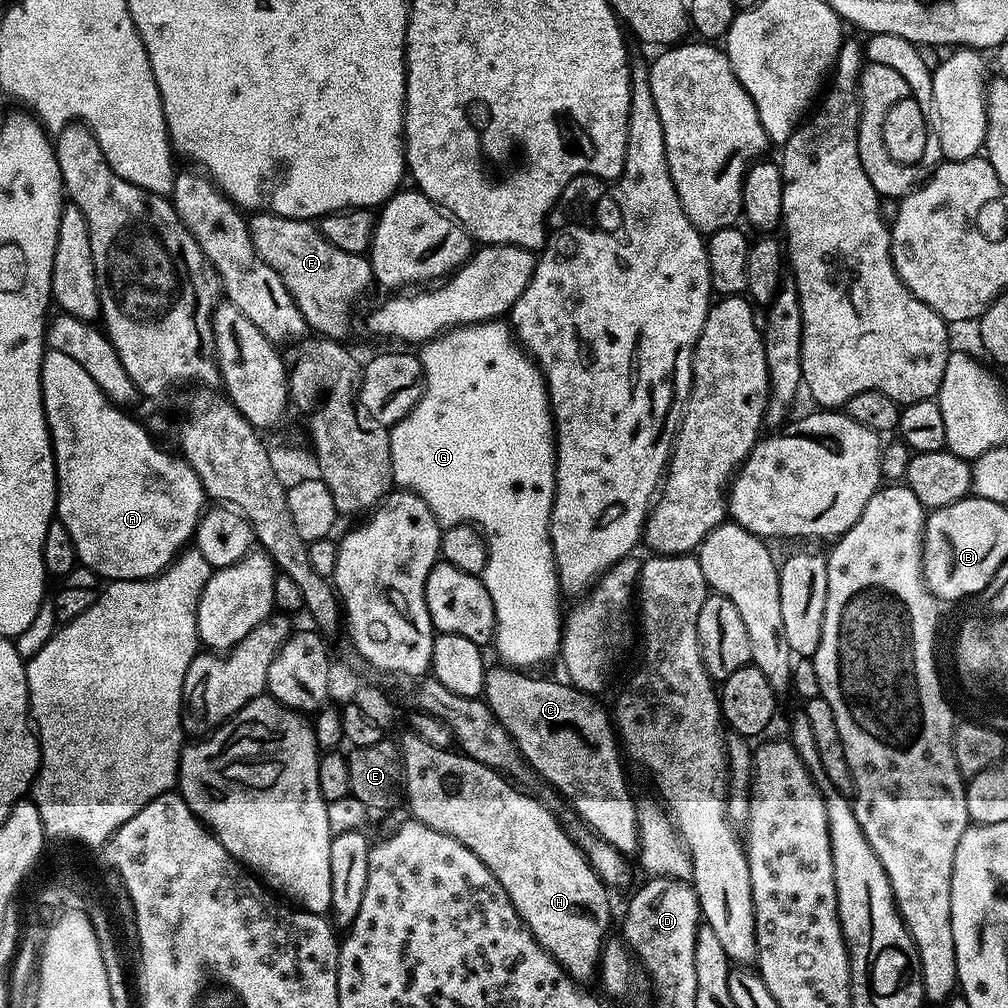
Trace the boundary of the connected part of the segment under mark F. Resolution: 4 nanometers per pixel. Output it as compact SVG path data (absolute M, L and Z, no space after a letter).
M257 212L249 215L247 222L252 245L258 258L262 258L262 262L266 262L266 266L270 266L270 270L274 270L278 278L282 278L282 286L290 290L290 298L294 298L309 329L321 337L343 341L348 327L352 324L352 307L355 306L356 299L374 284L372 265L369 264L367 255L350 254L346 250L338 250L338 246L330 246L330 242L326 242L319 227L307 220L276 216L273 212Z

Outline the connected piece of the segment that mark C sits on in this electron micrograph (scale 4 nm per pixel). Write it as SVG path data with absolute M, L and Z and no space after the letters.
M507 666L489 667L484 673L482 699L502 722L525 764L537 777L549 780L566 799L572 808L593 828L595 835L610 846L625 854L635 853L640 847L640 833L636 831L636 809L624 782L624 772L620 769L621 751L618 749L618 736L610 723L609 713L599 704L595 695L573 688L567 682L556 680L531 680L531 675Z

